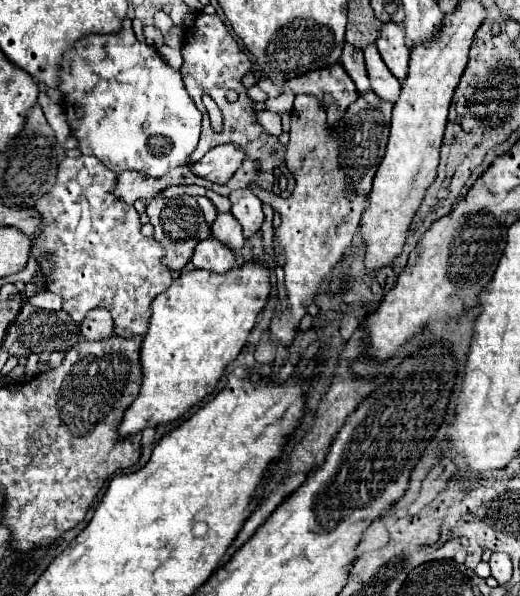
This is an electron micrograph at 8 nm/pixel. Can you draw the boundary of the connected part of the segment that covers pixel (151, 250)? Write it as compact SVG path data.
M79 155L75 159L65 157L57 169L57 183L35 205L43 215L43 233L39 237L39 243L35 245L35 257L41 253L51 255L55 269L49 275L47 289L63 297L63 309L75 319L75 323L81 323L91 309L105 307L113 315L115 335L135 337L147 331L151 301L159 293L163 293L173 279L171 271L167 271L167 267L163 267L161 263L163 247L159 247L153 237L141 235L139 213L135 211L135 207L115 199L115 195L111 193L113 183L115 173L99 163L99 159L91 155Z

